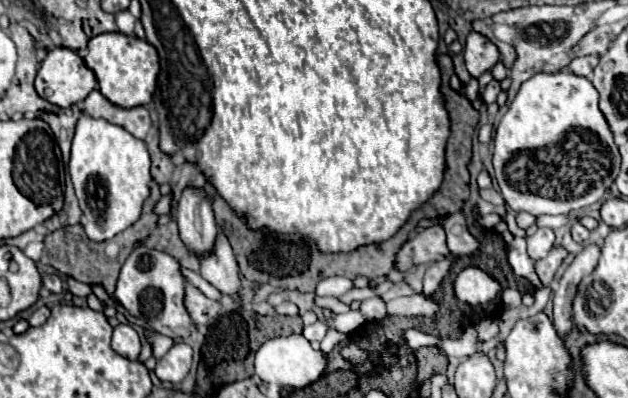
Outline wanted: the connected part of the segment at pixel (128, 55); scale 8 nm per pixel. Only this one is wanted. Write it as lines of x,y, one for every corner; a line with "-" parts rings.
104,32
88,42
88,54
84,58
88,68
98,78
98,90
116,106
134,108
150,102
154,94
154,84
158,78
158,54
156,48
136,36
126,36
120,32

